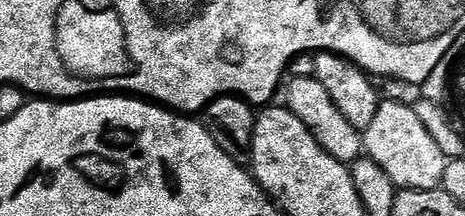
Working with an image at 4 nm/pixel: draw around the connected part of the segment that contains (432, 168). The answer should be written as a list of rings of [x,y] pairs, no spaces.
[[[391,102],[381,103],[374,114],[374,122],[363,129],[362,148],[367,159],[376,163],[397,189],[439,189],[444,183],[444,151],[434,142],[432,135],[418,118],[415,107]]]

